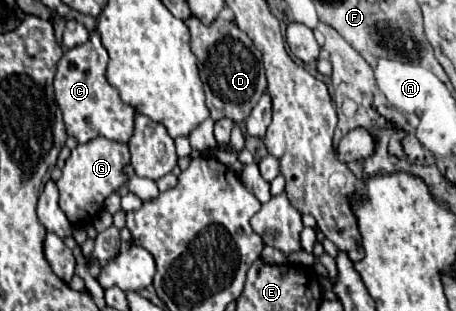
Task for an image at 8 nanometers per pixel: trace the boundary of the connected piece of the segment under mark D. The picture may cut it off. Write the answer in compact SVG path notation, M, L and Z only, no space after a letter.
M193 16L185 24L191 30L191 48L199 62L199 74L205 84L207 108L211 110L213 122L229 118L235 124L241 124L255 108L261 94L267 90L261 52L253 46L253 40L233 22L217 18L211 26L205 26Z

